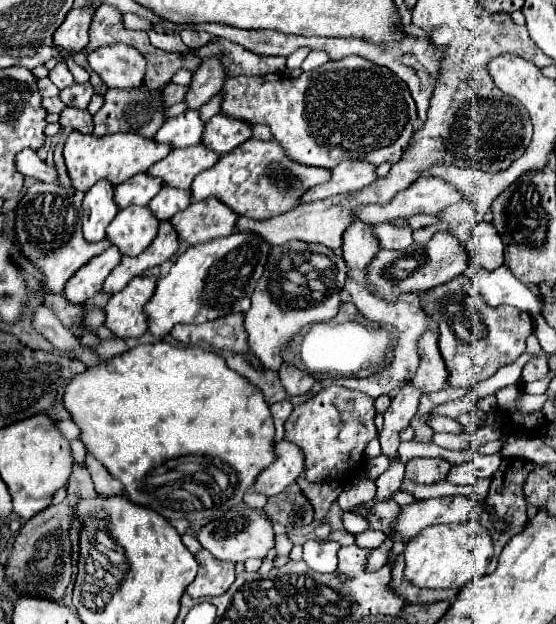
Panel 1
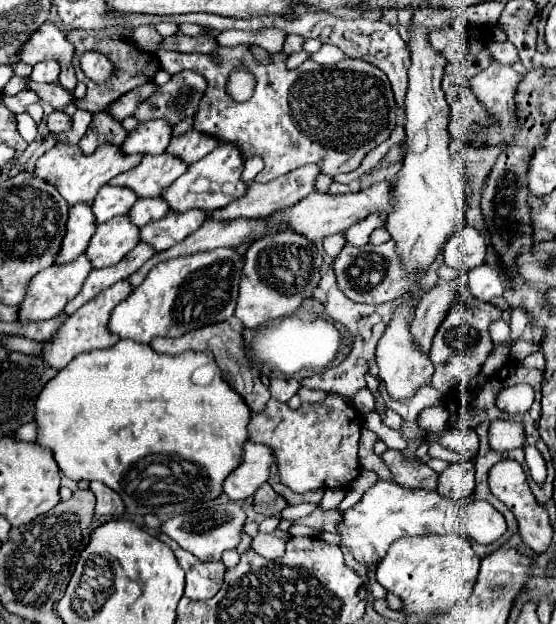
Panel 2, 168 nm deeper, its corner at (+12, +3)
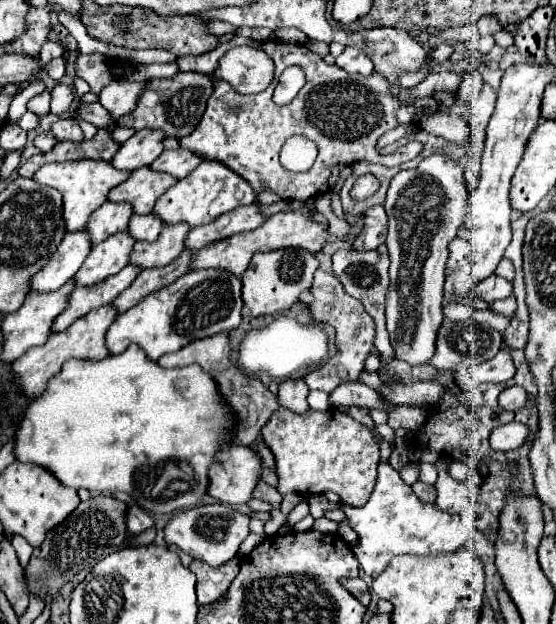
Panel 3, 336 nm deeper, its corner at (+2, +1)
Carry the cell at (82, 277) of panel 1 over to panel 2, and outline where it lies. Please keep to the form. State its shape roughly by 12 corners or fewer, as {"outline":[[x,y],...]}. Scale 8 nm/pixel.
{"outline":[[86,254],[42,270],[20,304],[20,322],[50,320],[80,292]]}

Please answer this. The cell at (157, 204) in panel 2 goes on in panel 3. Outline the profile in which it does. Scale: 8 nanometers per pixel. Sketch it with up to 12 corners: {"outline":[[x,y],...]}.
{"outline":[[154,214],[132,216],[128,234],[154,242],[164,228]]}

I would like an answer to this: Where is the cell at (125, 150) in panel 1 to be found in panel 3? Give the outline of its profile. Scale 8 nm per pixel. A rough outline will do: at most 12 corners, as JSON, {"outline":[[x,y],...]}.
{"outline":[[96,160],[46,164],[34,182],[62,194],[66,232],[82,230],[130,176]]}

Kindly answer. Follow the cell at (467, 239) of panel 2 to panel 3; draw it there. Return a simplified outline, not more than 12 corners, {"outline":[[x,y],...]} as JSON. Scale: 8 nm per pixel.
{"outline":[[454,238],[448,246],[448,270],[462,266],[468,258],[470,244],[462,238]]}

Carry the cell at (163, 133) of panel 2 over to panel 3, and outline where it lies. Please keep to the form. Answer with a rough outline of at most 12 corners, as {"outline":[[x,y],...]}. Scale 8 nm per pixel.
{"outline":[[160,130],[136,132],[114,154],[118,170],[150,166],[164,150]]}

